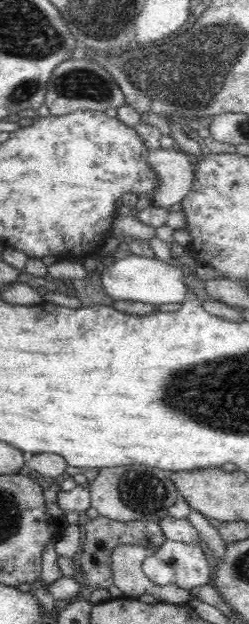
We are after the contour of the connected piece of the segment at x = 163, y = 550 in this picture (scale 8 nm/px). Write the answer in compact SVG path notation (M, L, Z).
M166 539L154 552L159 560L171 565L175 571L175 584L185 590L211 584L212 569L206 558L207 551L201 544L185 544Z

